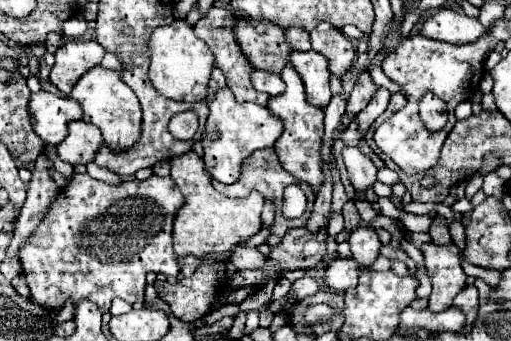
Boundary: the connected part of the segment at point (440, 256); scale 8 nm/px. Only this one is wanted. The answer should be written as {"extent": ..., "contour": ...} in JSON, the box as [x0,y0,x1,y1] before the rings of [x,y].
{"extent":[422,242,466,312],"contour":[[[432,242],[422,246],[426,258],[426,272],[432,282],[428,308],[442,312],[452,306],[454,296],[466,286],[466,274],[460,264],[460,250],[456,244],[436,246]]]}

